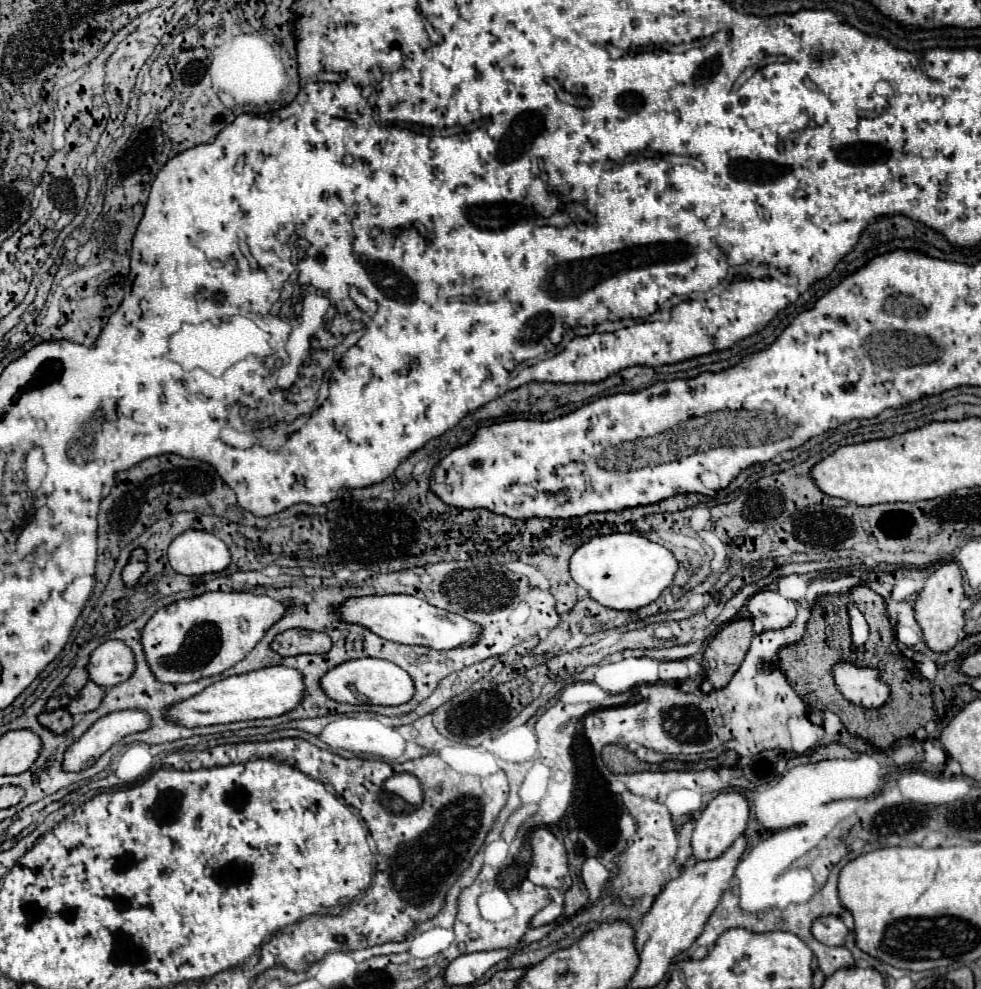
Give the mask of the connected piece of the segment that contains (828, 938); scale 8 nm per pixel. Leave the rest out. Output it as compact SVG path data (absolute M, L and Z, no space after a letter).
M820 916L812 922L812 936L826 946L842 946L848 928L838 916Z

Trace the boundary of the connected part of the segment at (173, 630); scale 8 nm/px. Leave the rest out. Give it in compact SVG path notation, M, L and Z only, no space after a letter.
M206 592L202 596L178 600L166 608L160 608L140 632L142 650L158 682L168 682L168 684L196 682L200 678L220 674L230 666L234 666L236 662L240 662L258 644L258 640L266 634L266 630L278 618L282 618L284 610L286 610L284 604L262 594L258 596L250 592Z

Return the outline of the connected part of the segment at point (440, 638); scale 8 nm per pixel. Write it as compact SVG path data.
M408 594L346 598L338 606L338 616L342 622L360 624L384 640L392 640L400 644L418 644L436 650L450 650L456 648L458 644L472 644L478 636L478 626L468 622L466 618L434 608L426 600Z

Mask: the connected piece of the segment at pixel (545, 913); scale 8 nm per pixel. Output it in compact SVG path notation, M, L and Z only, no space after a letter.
M550 902L548 906L544 906L536 916L532 916L530 920L530 928L540 928L544 924L552 924L554 920L558 920L562 916L562 904Z

